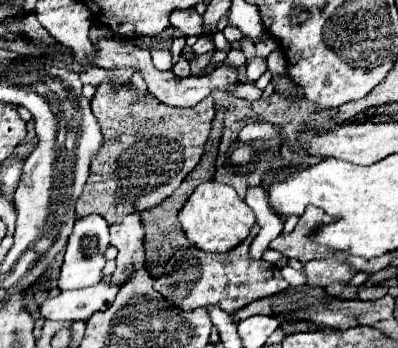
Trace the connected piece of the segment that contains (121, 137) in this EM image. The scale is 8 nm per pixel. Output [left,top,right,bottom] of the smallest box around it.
[76,85,214,223]

